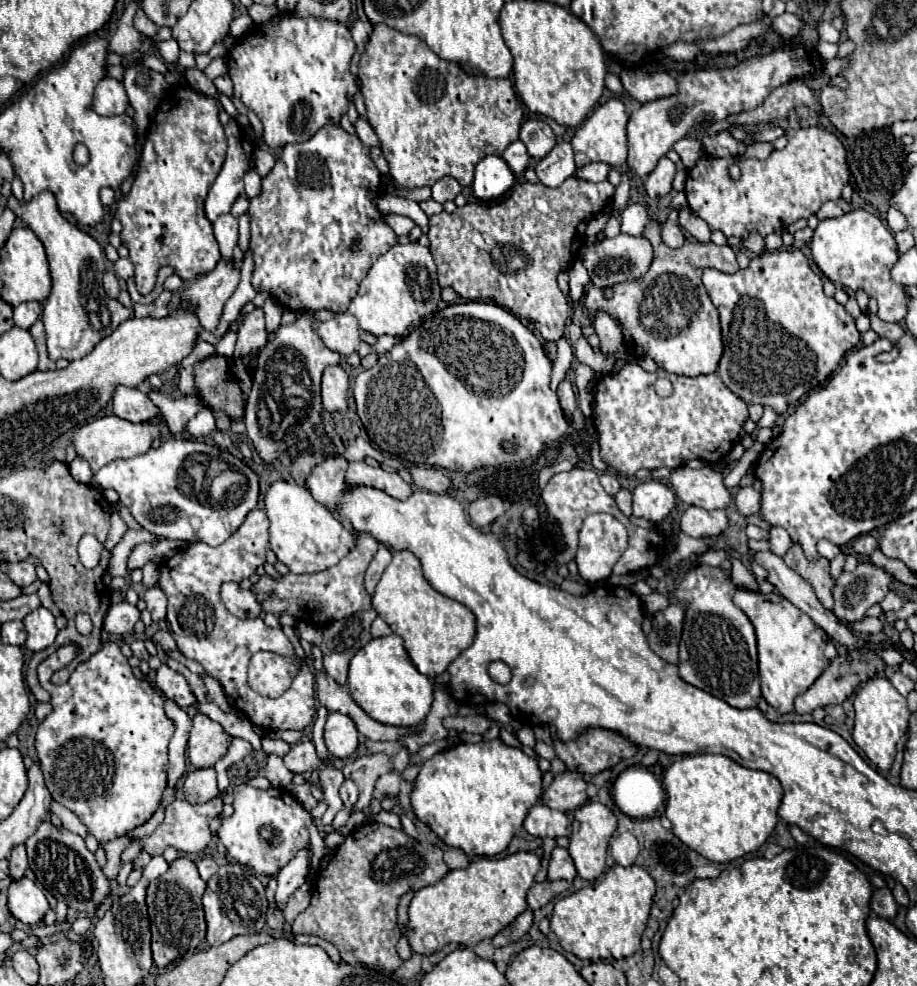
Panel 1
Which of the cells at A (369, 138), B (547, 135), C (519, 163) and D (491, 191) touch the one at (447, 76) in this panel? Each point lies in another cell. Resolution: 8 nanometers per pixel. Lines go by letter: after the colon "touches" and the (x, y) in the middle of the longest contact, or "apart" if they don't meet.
A: touches (373, 130)
B: touches (520, 126)
C: touches (507, 146)
D: touches (479, 161)

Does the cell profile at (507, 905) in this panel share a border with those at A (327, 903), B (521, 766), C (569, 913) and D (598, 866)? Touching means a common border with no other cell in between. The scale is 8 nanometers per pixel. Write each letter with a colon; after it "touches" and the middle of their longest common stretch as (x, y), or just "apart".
A: touches (434, 882)
B: touches (483, 855)
C: apart
D: apart

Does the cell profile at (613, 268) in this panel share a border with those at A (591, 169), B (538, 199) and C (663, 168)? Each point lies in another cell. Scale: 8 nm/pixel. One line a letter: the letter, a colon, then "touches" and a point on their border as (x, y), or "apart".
A: apart
B: touches (579, 249)
C: apart

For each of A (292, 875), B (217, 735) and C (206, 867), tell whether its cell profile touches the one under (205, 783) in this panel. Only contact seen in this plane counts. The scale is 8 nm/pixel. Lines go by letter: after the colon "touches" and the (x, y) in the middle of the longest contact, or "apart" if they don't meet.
A: apart
B: touches (205, 767)
C: apart

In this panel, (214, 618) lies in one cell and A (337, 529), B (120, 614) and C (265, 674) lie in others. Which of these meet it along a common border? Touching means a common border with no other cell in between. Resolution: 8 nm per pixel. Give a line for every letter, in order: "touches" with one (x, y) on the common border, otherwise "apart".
A: touches (268, 528)
B: apart
C: touches (276, 653)

